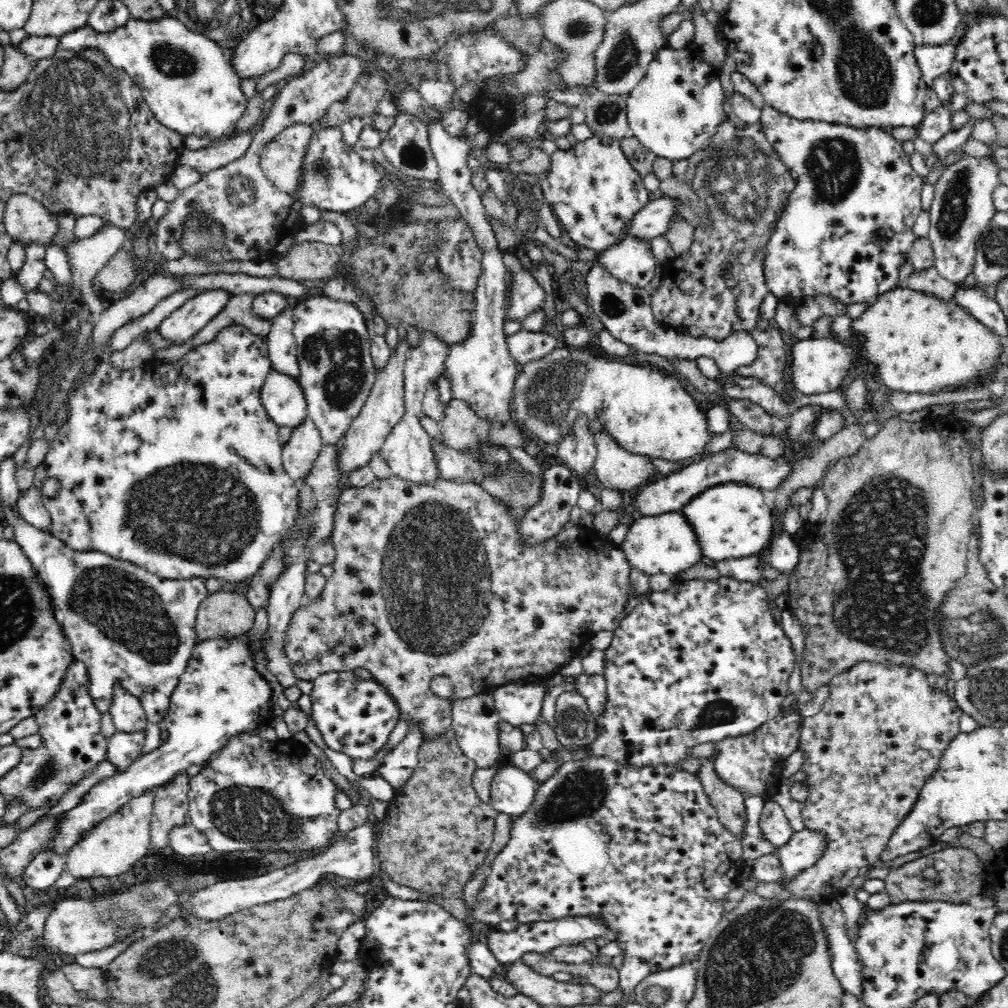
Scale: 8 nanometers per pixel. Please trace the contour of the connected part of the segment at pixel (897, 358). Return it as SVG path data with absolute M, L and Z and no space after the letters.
M896 287L888 292L879 295L875 301L864 310L863 314L860 314L858 318L852 318L850 322L850 340L842 340L840 337L824 337L824 336L810 336L806 340L797 340L794 344L794 348L791 348L790 355L792 355L792 362L790 362L792 387L798 390L806 396L812 396L815 394L824 394L826 392L832 392L839 390L841 387L845 387L844 380L848 378L848 374L854 370L854 368L870 368L870 374L876 382L882 384L882 388L888 387L892 390L898 390L898 392L921 392L921 393L934 393L939 392L942 387L946 385L952 385L952 387L959 387L960 385L967 385L968 383L974 383L977 386L977 382L980 377L983 377L986 373L991 371L995 360L1002 355L1002 340L996 336L987 326L984 326L977 318L974 318L970 313L966 313L962 307L958 304L952 304L946 302L937 296L928 295L920 291L909 289L908 287Z

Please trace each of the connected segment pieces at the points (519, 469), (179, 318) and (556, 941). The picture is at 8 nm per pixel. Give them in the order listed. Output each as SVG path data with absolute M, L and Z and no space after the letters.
M512 459L512 464L498 464L494 474L487 475L480 487L492 499L501 502L510 511L512 523L522 523L532 506L543 497L544 478L541 472L532 472L520 462Z
M205 290L161 320L158 334L171 346L184 344L226 306L230 297L223 290Z
M568 916L548 922L519 923L518 928L514 932L488 931L486 945L500 962L503 964L514 964L514 962L520 961L522 956L528 954L528 952L545 953L560 946L580 945L585 940L594 940L598 937L602 937L606 941L615 942L616 940L616 934L608 931L606 927L602 927L599 920L594 920L589 918L589 916L588 918Z

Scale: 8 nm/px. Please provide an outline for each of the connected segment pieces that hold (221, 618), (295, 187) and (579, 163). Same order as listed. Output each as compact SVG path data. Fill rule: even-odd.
M230 591L209 594L197 610L194 627L196 640L200 643L245 636L255 621L255 615L244 595Z
M294 124L285 128L262 150L260 165L283 193L296 196L304 182L304 158L312 142L311 125Z
M593 135L569 150L558 148L549 165L550 172L540 180L543 200L558 216L569 244L602 253L631 237L628 226L649 202L650 192L624 156L620 139Z

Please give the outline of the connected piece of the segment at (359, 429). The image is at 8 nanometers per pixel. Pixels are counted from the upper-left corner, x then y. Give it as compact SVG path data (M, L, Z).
M399 338L394 352L391 353L386 364L378 370L370 396L366 399L360 414L352 420L348 432L346 432L342 442L339 443L340 448L336 450L336 467L340 472L340 486L338 486L336 499L339 499L339 496L351 487L349 477L352 472L364 466L369 466L372 458L382 451L386 438L390 436L390 432L400 422L404 414L404 366L406 366L410 349L410 340Z

